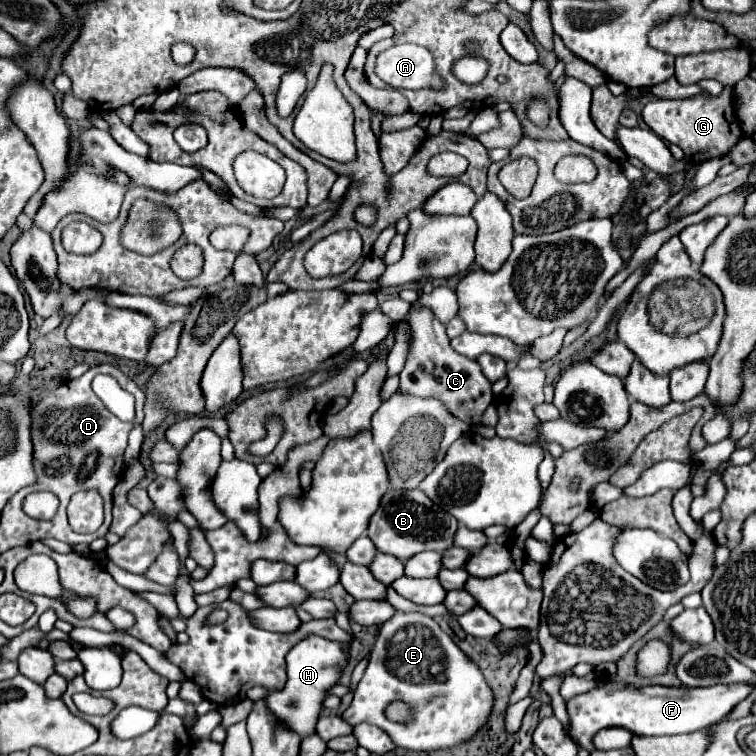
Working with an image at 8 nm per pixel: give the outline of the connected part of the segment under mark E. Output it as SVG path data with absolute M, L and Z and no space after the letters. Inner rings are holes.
M398 611L394 619L386 621L380 629L364 675L354 691L354 699L342 713L346 723L372 723L382 727L398 747L424 753L462 745L488 725L494 707L490 685L478 665L458 649L432 617ZM394 699L414 703L418 707L418 719L408 725L390 723L384 717L384 709L386 703L392 703Z

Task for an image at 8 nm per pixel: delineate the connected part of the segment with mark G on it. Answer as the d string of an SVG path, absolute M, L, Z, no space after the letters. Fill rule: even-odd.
M724 87L720 97L698 95L692 99L654 99L644 111L642 119L648 127L664 141L676 143L688 161L702 163L714 157L722 157L730 153L730 149L738 143L738 117L734 111L734 89Z

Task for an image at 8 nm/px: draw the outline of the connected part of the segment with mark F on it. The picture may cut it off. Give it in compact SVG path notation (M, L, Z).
M606 681L602 687L568 699L568 735L586 751L594 751L594 735L606 727L624 727L634 735L682 735L720 723L754 687L748 683L718 683L712 687L664 687L648 685L636 689L620 681Z

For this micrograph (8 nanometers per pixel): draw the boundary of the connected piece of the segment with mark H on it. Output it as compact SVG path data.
M308 635L286 655L286 685L282 689L270 691L266 697L268 709L276 719L286 725L290 731L298 733L300 739L306 739L316 733L316 721L324 709L322 701L330 695L330 689L338 683L344 673L344 667L350 659L350 647L340 641L320 641L320 637Z

